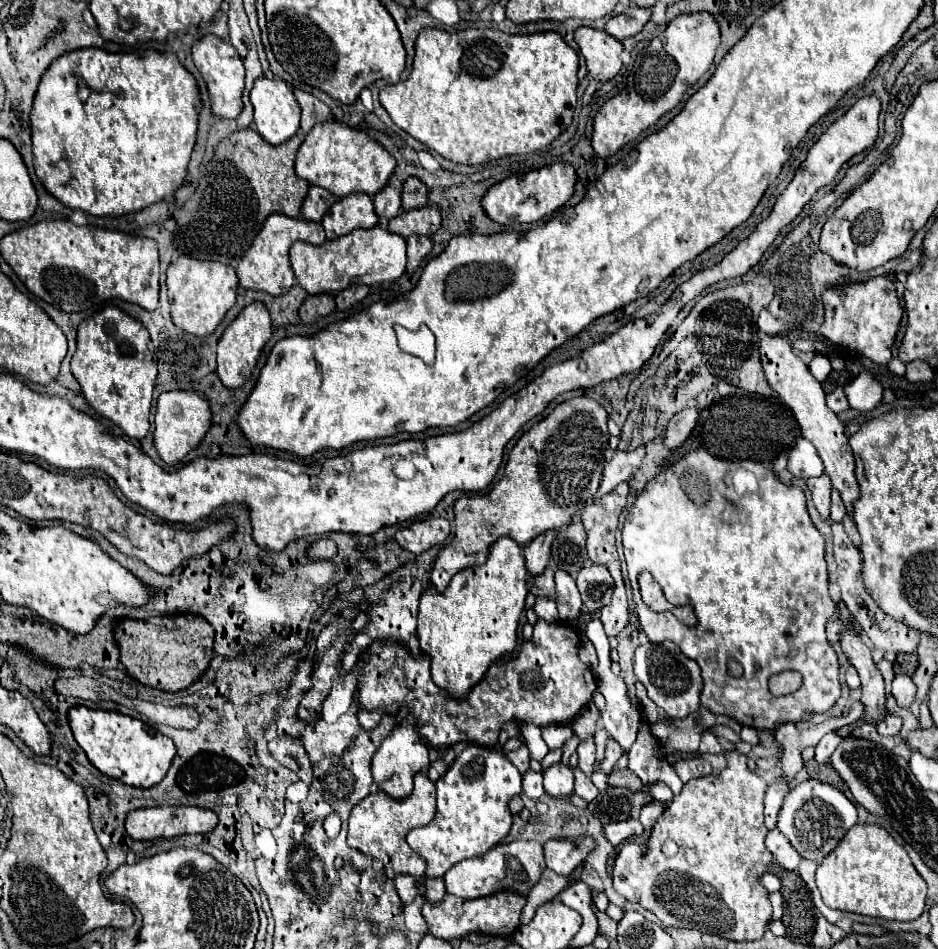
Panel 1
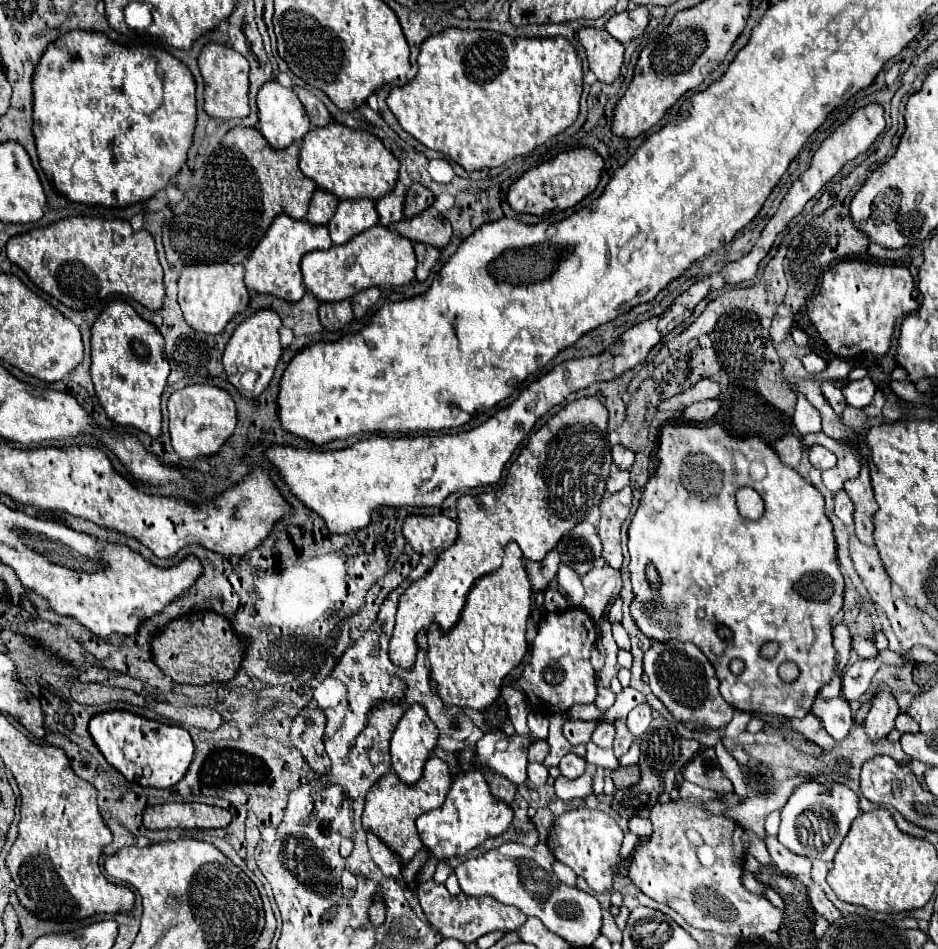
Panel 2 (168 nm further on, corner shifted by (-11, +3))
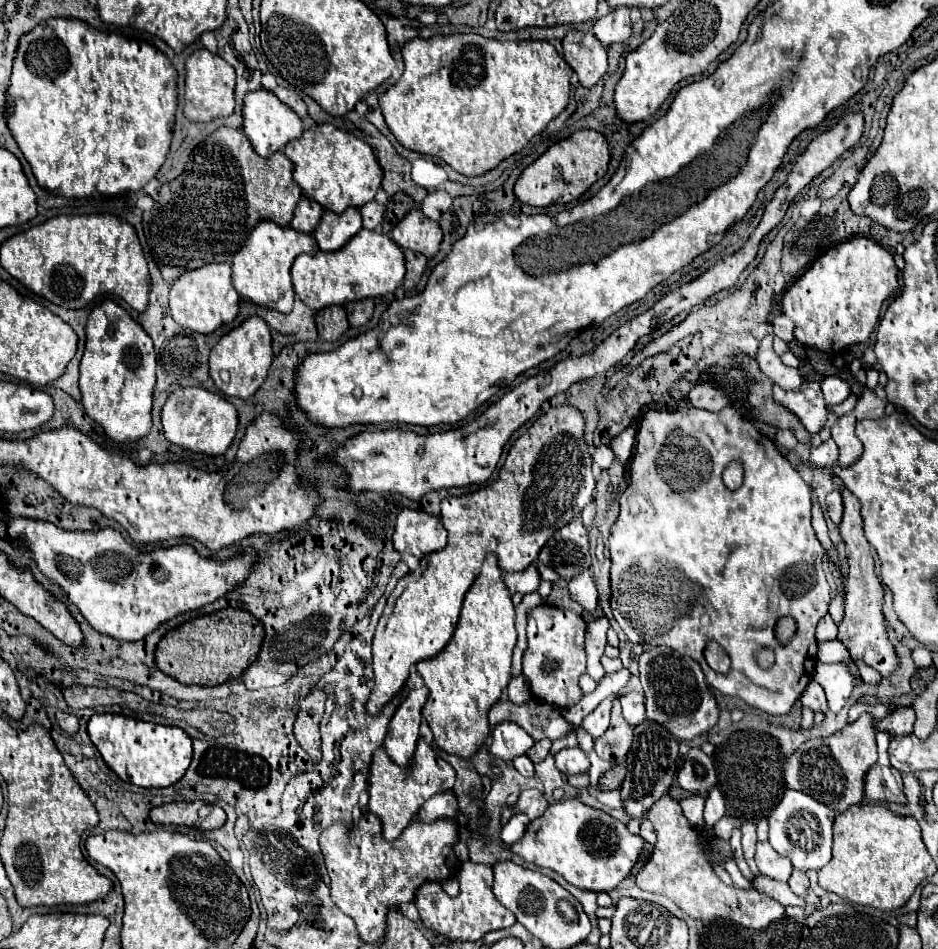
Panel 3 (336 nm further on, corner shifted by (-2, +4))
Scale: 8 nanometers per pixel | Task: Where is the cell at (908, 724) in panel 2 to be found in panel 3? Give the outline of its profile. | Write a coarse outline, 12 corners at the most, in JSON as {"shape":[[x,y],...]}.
{"shape":[[897,708],[877,722],[891,736],[913,734],[915,712]]}

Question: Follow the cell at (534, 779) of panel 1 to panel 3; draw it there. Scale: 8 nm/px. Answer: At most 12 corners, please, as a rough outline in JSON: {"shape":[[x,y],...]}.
{"shape":[[527,756],[513,760],[513,766],[523,776],[535,776],[533,762]]}

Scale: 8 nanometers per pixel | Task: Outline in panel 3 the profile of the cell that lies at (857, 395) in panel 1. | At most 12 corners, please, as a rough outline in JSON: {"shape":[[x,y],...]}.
{"shape":[[837,376],[821,382],[825,402],[841,404],[849,398],[851,388]]}

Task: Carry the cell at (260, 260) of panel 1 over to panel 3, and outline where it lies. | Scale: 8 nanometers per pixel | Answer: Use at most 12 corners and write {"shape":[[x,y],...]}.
{"shape":[[255,226],[233,258],[233,286],[291,312],[291,264],[319,246],[307,232]]}

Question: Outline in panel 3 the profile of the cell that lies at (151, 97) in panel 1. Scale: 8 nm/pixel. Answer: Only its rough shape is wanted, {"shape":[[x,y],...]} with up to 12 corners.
{"shape":[[69,20],[19,40],[7,124],[41,188],[141,190],[177,70]]}

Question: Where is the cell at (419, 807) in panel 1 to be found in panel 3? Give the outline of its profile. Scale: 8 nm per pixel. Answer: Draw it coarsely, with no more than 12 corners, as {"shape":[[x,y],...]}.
{"shape":[[423,738],[401,770],[373,754],[367,808],[395,840],[455,770]]}

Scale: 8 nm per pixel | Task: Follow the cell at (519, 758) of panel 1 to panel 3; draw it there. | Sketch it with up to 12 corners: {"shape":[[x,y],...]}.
{"shape":[[551,740],[535,742],[527,756],[537,764],[551,748]]}

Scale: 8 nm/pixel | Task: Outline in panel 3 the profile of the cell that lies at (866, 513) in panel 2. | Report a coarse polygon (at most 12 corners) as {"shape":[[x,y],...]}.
{"shape":[[839,488],[849,574],[839,640],[881,676],[899,664],[859,500]]}

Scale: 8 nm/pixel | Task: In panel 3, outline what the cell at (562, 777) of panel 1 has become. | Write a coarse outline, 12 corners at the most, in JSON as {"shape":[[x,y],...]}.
{"shape":[[579,748],[555,754],[555,766],[563,774],[589,770],[589,760]]}

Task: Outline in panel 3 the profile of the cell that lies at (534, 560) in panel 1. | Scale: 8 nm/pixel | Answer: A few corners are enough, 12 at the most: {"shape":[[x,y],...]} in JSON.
{"shape":[[537,564],[521,572],[505,572],[507,588],[529,594],[539,588]]}

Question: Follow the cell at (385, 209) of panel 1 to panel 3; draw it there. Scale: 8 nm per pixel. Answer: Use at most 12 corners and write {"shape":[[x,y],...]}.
{"shape":[[369,202],[361,208],[363,228],[375,230],[385,218],[385,206]]}

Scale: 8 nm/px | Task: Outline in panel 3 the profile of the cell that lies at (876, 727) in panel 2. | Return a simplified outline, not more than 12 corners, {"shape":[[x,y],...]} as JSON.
{"shape":[[875,718],[813,738],[785,782],[833,810],[863,800],[877,762]]}

